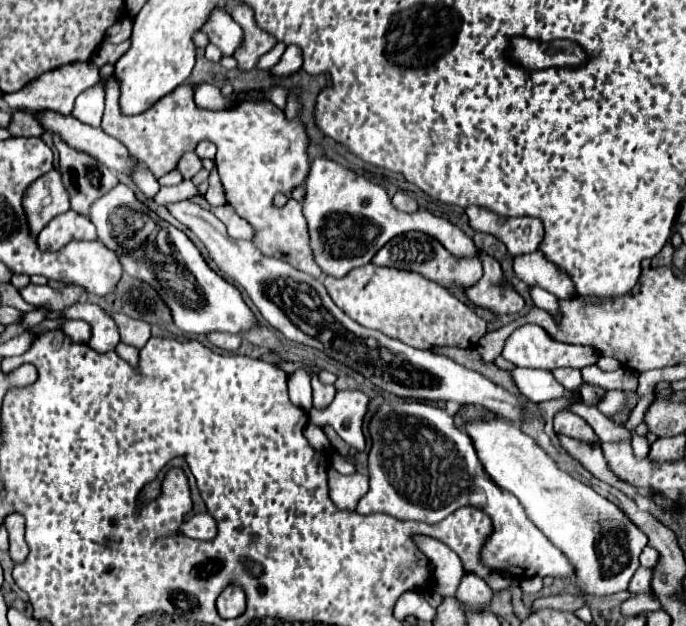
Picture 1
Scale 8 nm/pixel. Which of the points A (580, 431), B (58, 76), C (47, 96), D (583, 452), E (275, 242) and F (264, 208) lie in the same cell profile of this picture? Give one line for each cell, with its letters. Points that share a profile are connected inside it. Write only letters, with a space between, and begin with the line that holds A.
A
B C
D
E F

